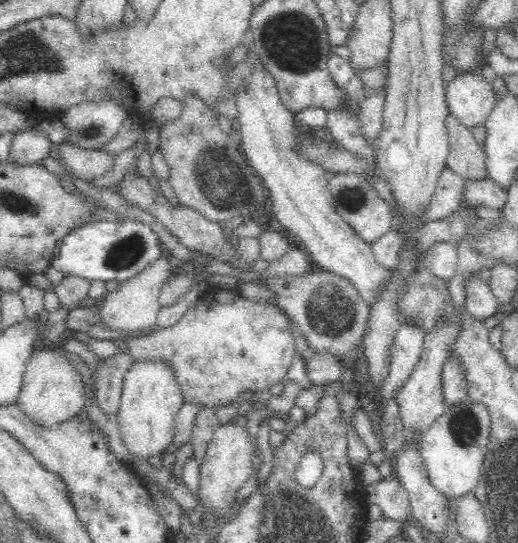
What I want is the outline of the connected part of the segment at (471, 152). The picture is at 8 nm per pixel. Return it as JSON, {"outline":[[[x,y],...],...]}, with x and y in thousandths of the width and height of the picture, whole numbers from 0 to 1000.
{"outline":[[[869,208],[859,215],[865,241],[865,293],[861,309],[898,331],[932,331],[940,326],[936,273],[925,265],[905,234]]]}

